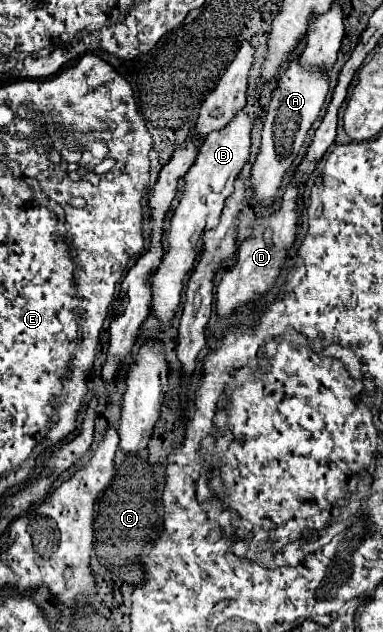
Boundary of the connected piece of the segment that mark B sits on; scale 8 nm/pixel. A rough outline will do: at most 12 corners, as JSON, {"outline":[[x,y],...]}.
{"outline":[[251,118],[211,132],[183,178],[167,250],[149,274],[169,324],[183,280],[249,160]]}

